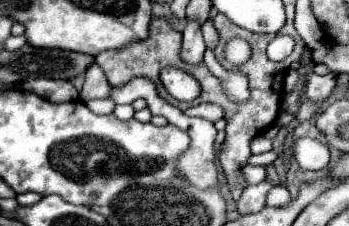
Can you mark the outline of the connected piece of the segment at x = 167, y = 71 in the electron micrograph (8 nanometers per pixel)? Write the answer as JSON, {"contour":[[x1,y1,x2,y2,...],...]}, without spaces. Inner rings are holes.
{"contour":[[165,67,161,71,161,83,165,85,167,93,179,101,193,101,201,95,201,85,199,81,177,67]]}

